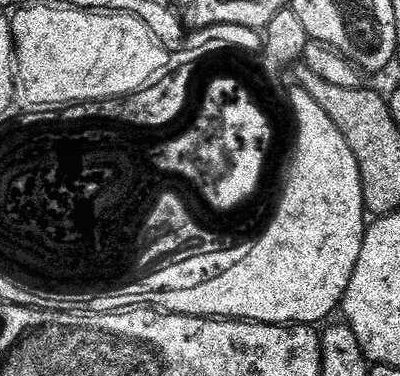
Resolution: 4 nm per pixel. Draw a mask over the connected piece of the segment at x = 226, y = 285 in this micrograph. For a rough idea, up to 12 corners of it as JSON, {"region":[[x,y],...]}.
{"region":[[299,86],[276,224],[172,271],[172,312],[319,325],[366,231],[360,167]]}

